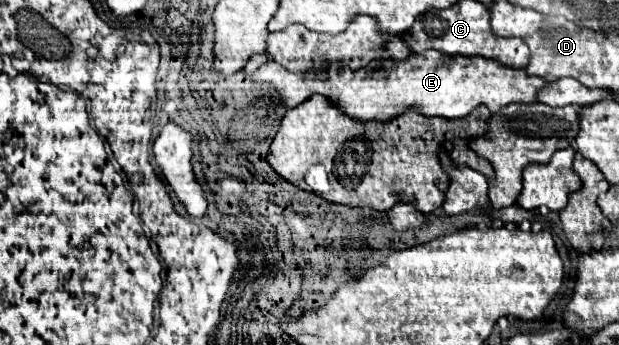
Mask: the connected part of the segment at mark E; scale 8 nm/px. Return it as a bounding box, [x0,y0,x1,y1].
[253,51,547,121]

